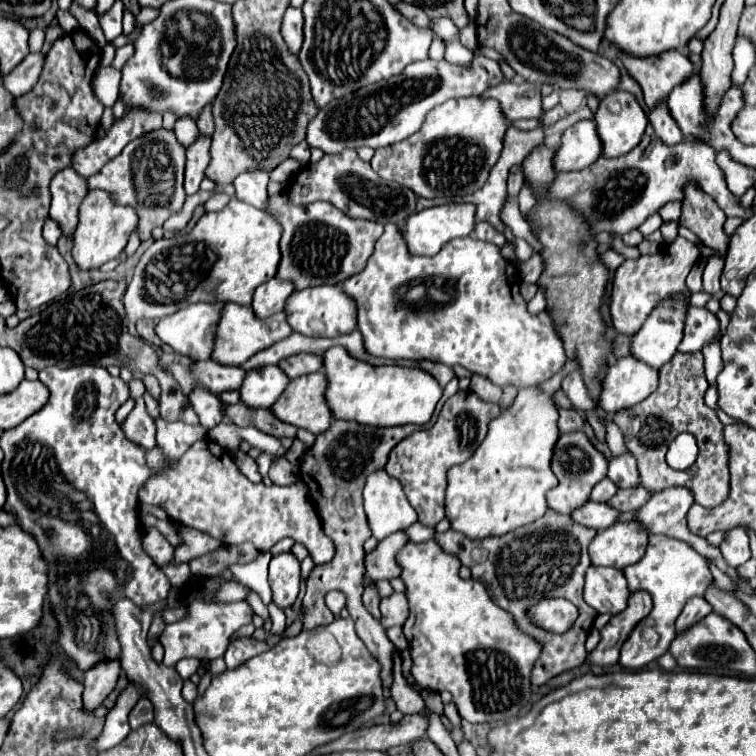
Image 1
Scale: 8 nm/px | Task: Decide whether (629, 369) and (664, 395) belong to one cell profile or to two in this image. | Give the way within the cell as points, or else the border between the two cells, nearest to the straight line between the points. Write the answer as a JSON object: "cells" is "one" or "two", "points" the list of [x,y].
{"cells":"two","points":[[612,417],[617,412],[625,410],[625,408],[631,408],[631,406],[643,402],[645,398],[648,398],[655,392],[658,388],[658,371]]}

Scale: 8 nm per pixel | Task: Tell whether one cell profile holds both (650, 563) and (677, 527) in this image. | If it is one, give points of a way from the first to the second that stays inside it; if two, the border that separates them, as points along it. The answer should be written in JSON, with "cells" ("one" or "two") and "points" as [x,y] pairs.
{"cells":"two","points":[[650,535],[662,534],[687,542],[699,554],[706,556],[709,562]]}

